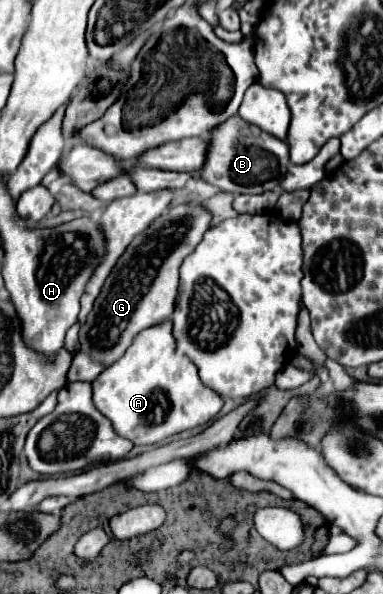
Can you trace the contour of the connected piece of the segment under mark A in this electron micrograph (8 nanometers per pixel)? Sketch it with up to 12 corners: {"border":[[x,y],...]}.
{"border":[[170,321],[92,381],[114,431],[152,445],[224,405]]}

